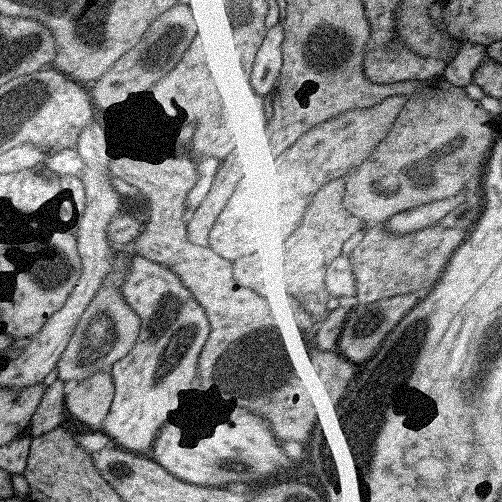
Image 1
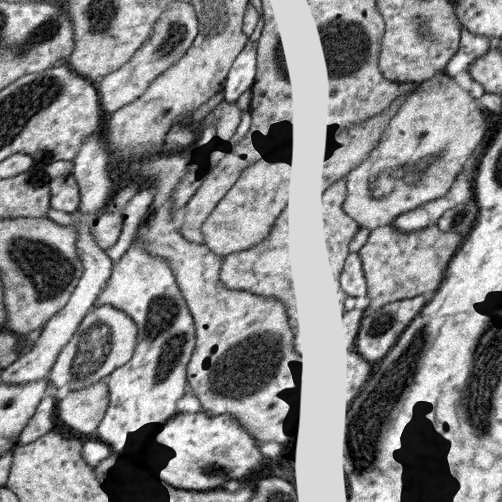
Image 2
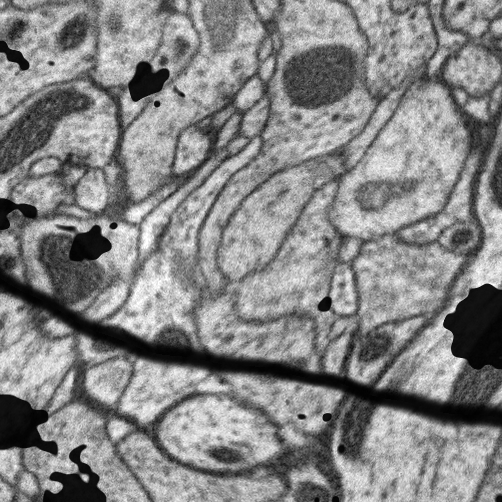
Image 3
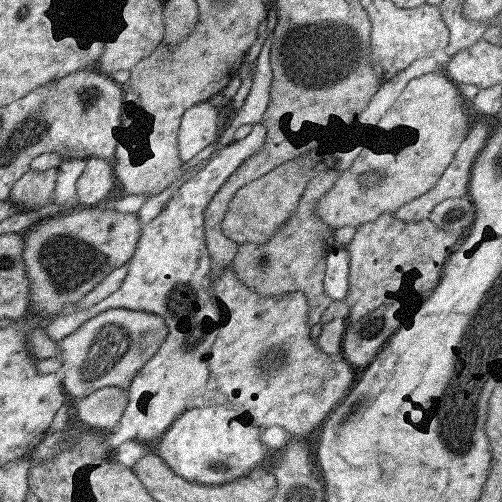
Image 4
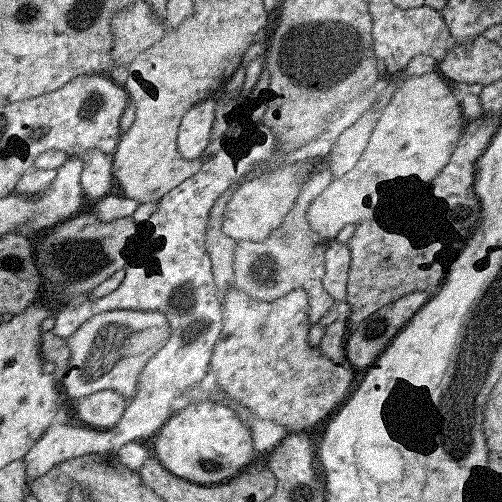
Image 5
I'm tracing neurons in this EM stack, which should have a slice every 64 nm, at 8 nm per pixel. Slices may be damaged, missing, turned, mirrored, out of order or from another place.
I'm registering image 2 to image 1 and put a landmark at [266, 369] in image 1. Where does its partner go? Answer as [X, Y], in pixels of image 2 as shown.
[255, 373]

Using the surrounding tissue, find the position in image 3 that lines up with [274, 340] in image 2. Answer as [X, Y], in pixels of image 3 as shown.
[301, 360]

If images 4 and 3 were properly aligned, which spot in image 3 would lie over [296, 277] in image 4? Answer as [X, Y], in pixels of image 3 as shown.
[299, 295]

